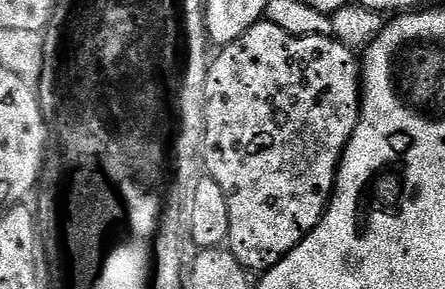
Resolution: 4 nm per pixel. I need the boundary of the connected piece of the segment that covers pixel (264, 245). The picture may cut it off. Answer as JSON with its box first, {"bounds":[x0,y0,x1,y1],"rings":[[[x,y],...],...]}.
{"bounds":[203,20,362,272],"rings":[[[266,20],[255,22],[244,35],[223,47],[217,54],[220,55],[211,59],[206,76],[206,148],[203,150],[203,165],[210,177],[224,189],[226,204],[230,208],[227,245],[232,255],[243,264],[245,270],[263,272],[277,266],[324,219],[328,204],[332,200],[332,191],[336,188],[336,172],[340,169],[340,158],[356,131],[356,125],[360,123],[362,62],[353,47],[342,44],[337,38],[294,36],[290,32],[282,32],[278,24],[270,24]]]}

